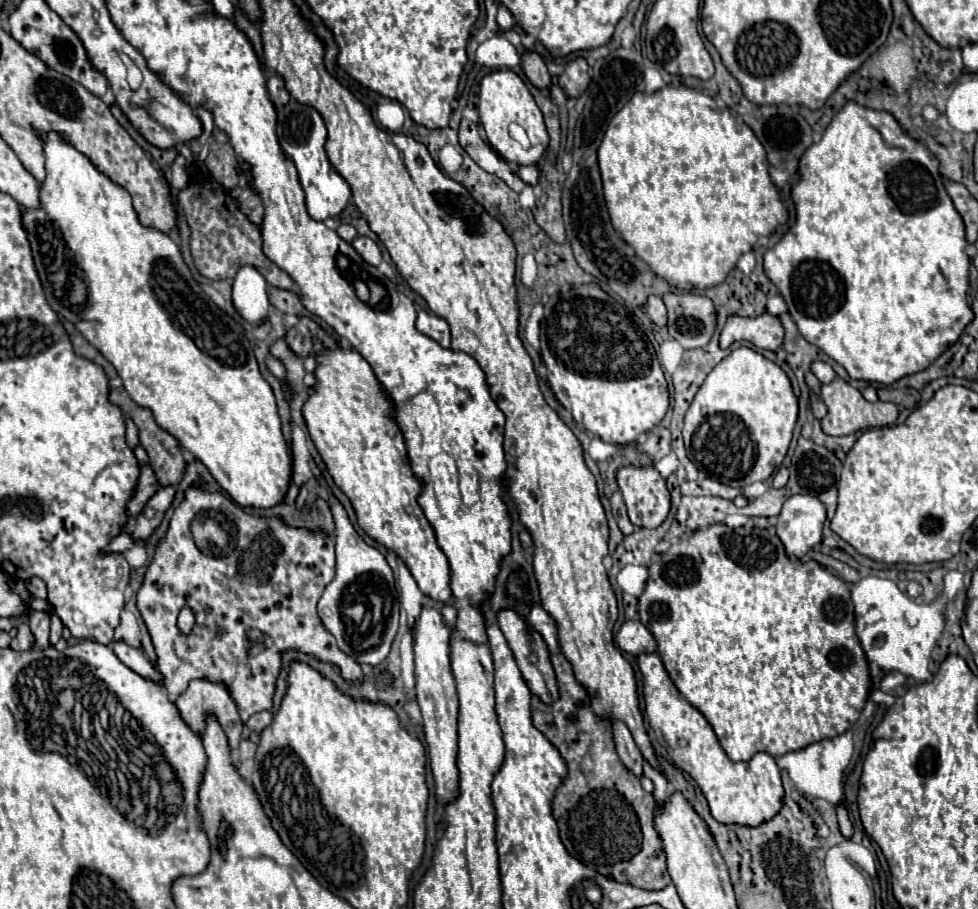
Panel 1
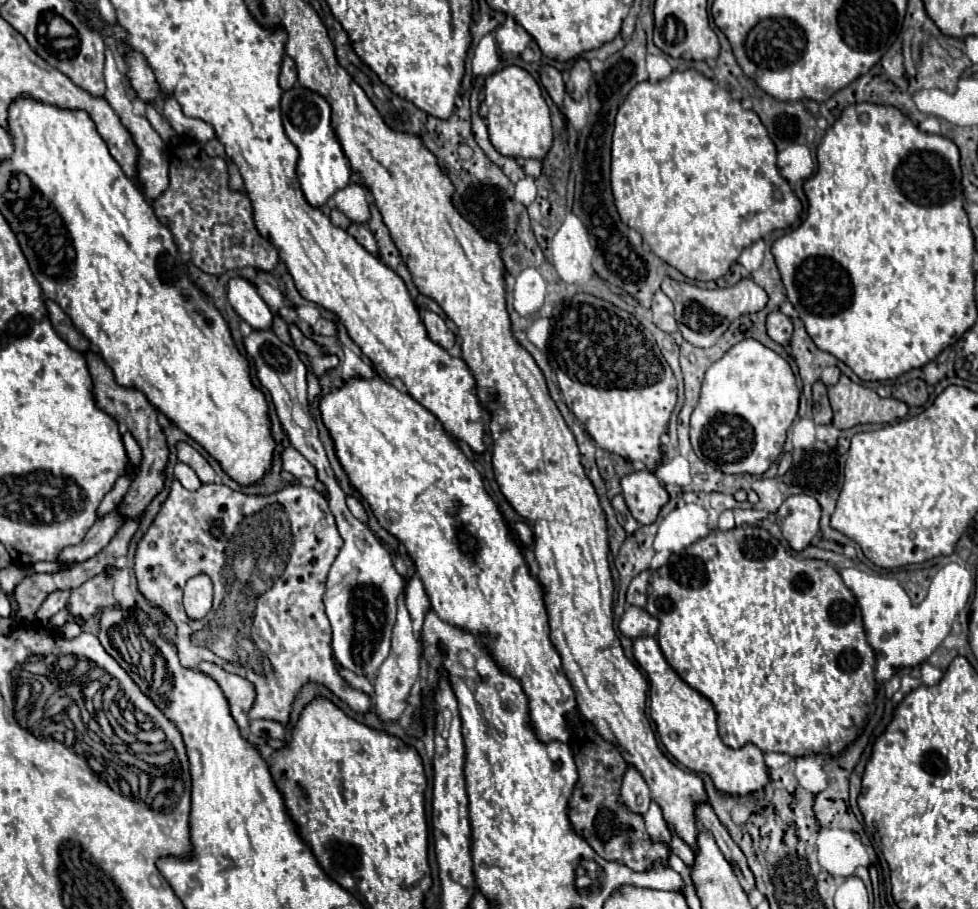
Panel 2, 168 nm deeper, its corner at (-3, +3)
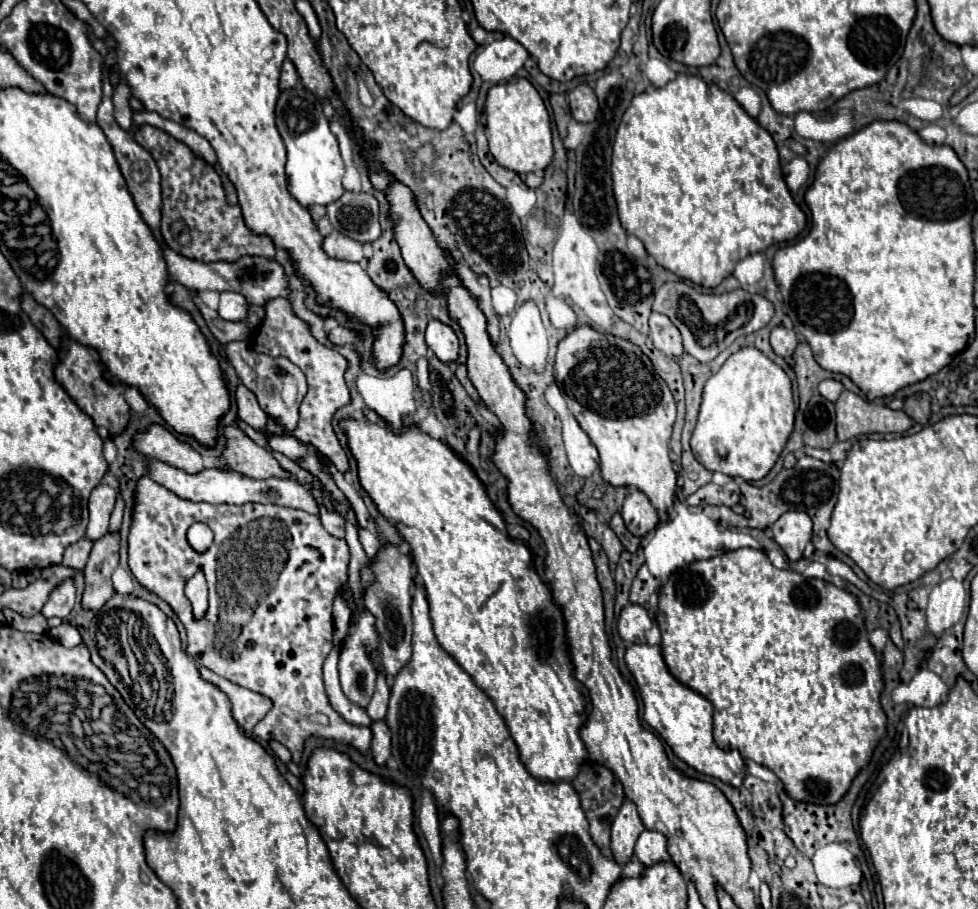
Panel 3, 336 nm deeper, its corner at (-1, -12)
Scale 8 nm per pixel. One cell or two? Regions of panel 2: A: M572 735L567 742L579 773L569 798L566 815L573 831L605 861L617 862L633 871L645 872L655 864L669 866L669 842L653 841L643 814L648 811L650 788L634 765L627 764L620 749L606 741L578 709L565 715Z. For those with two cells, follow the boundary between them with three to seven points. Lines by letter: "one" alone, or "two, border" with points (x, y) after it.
A: two, border (627, 764), (622, 776), (619, 800), (631, 810), (642, 814)

